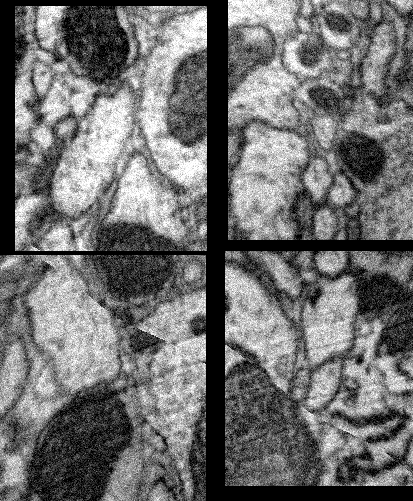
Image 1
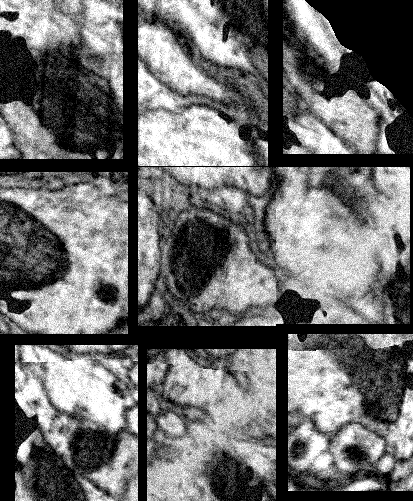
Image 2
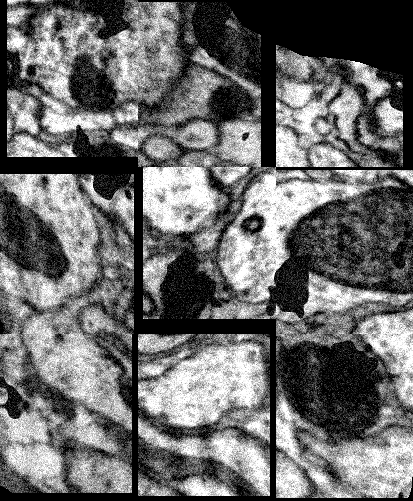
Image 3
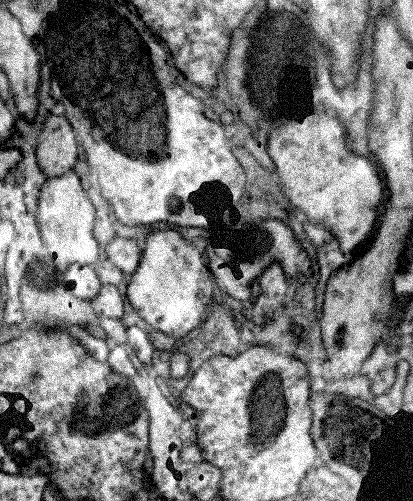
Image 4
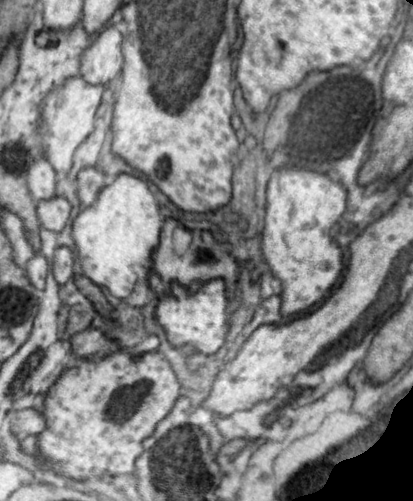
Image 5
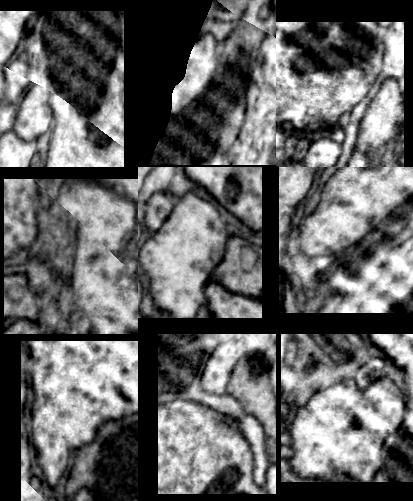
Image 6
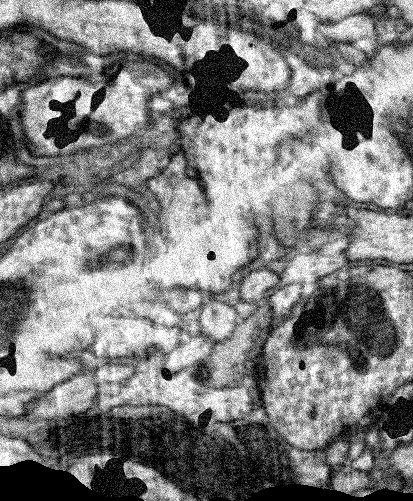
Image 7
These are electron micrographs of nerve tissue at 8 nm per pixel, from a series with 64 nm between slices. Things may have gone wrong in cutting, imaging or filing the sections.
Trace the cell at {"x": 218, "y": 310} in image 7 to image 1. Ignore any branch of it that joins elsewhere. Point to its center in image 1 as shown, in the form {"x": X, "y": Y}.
{"x": 323, "y": 229}

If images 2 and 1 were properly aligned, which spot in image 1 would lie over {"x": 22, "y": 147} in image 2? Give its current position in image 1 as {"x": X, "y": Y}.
{"x": 150, "y": 473}

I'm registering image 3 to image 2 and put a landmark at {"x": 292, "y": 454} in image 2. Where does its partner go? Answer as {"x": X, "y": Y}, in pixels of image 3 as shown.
{"x": 39, "y": 101}

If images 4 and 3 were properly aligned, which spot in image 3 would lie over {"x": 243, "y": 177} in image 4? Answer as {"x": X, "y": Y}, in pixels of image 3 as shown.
{"x": 250, "y": 298}

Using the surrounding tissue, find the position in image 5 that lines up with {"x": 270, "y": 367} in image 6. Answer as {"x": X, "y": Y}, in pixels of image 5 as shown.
{"x": 29, "y": 161}

